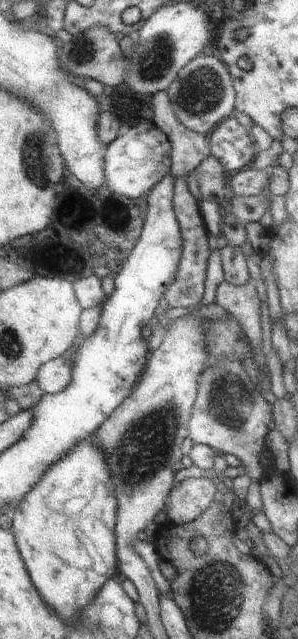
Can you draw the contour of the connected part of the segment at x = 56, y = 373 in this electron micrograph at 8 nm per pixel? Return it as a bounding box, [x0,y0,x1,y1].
[36,356,71,394]

